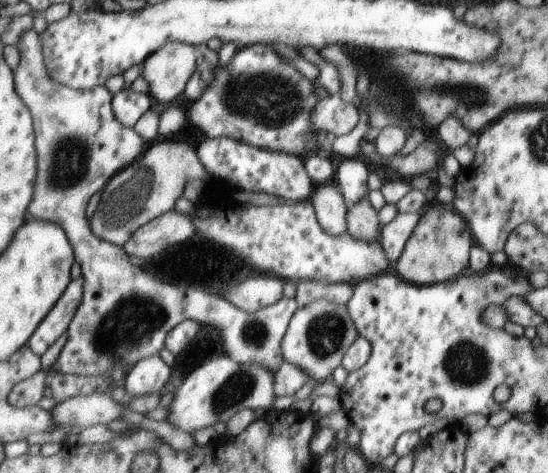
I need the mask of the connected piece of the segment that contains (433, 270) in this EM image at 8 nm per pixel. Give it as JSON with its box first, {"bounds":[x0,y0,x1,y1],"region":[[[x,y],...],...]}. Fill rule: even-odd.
{"bounds":[393,204,470,285],"region":[[[438,204],[419,216],[410,238],[393,266],[393,271],[399,278],[415,285],[446,282],[446,278],[456,278],[466,268],[470,244],[470,232],[460,216]]]}

